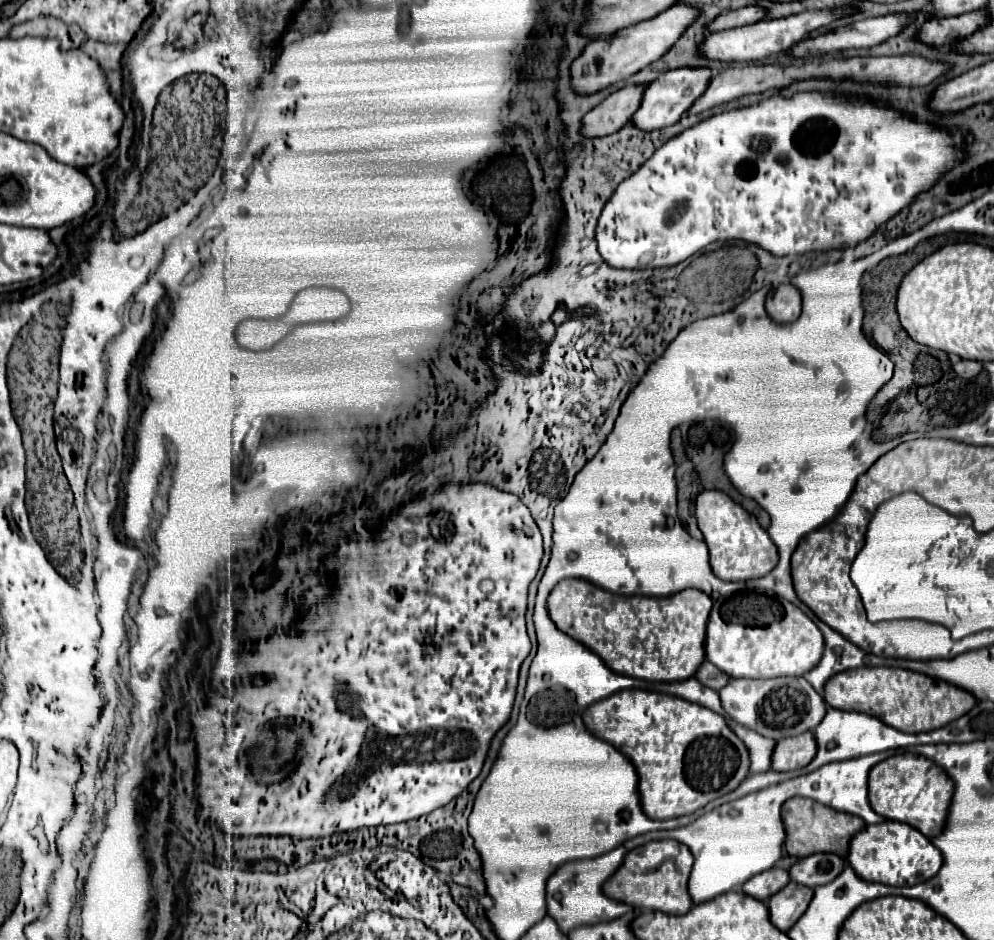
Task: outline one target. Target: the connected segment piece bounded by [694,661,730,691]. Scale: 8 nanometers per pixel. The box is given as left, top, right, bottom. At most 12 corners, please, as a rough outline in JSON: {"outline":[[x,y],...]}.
{"outline":[[704,661],[694,677],[720,691],[730,677],[710,661]]}

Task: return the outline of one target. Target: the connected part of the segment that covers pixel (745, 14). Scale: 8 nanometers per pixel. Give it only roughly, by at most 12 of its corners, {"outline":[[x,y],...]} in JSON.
{"outline":[[760,5],[728,11],[714,29],[730,29],[756,23],[766,17],[766,9]]}

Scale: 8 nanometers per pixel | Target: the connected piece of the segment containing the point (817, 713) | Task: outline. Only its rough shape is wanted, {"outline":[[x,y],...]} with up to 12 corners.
{"outline":[[804,677],[732,679],[734,721],[776,741],[812,731],[824,699]]}

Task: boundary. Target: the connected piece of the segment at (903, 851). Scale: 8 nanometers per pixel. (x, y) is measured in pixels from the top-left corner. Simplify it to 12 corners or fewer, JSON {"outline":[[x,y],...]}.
{"outline":[[898,821],[854,835],[848,863],[866,881],[932,879],[942,855]]}

